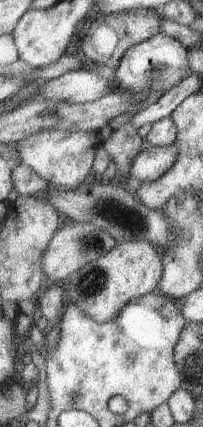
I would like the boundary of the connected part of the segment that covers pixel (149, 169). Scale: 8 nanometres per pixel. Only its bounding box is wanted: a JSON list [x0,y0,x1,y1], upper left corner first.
[128,143,177,182]

